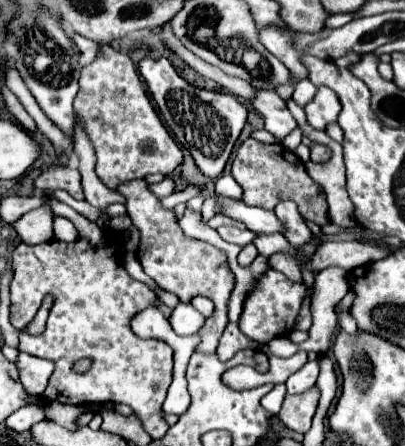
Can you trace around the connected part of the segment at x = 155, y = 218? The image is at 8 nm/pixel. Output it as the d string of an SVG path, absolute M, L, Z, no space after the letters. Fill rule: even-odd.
M132 179L132 181L120 183L116 191L126 197L128 215L132 223L140 229L142 241L138 249L138 259L144 267L144 273L152 277L164 291L174 293L180 299L180 303L190 303L196 295L204 295L214 301L214 317L208 317L196 335L200 337L198 351L215 353L219 339L229 322L227 302L228 295L234 287L234 275L228 269L226 255L208 243L186 239L182 229L178 227L178 221L172 209L160 207L158 197L148 191L148 185L144 179Z

